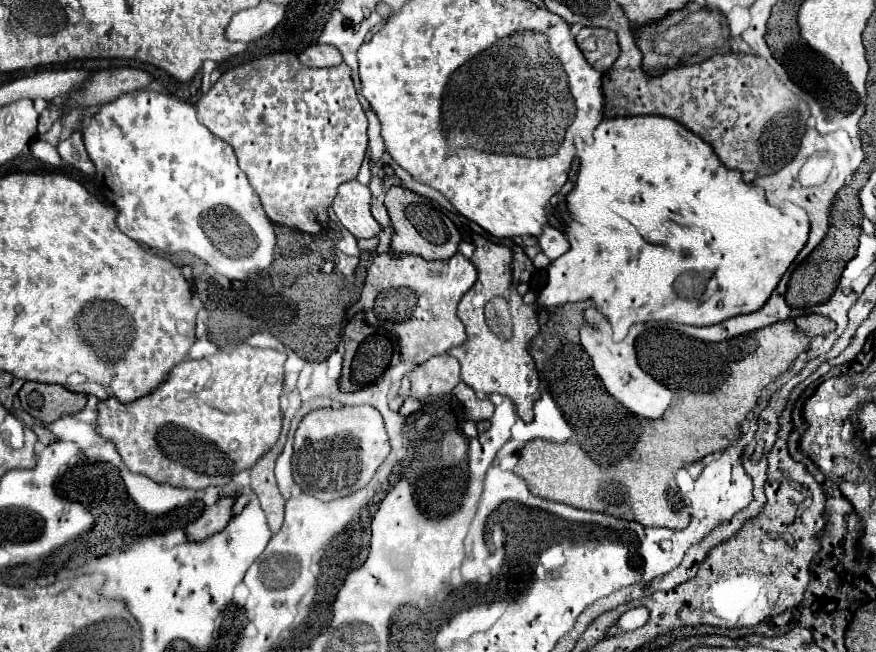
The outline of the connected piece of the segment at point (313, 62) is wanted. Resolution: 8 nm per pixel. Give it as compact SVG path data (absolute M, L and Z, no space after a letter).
M312 44L298 56L298 60L308 68L324 68L324 66L338 66L342 62L342 56L334 46Z

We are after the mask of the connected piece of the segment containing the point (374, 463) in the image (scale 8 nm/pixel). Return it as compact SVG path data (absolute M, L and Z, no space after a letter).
M370 404L318 408L308 412L294 434L294 482L318 500L334 500L364 488L390 454L390 442L380 412Z

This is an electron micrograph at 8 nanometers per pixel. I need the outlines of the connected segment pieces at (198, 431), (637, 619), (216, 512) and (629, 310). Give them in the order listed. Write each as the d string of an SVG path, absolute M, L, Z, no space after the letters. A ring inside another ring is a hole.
M240 344L232 350L220 350L202 360L178 364L168 380L142 400L120 404L116 398L98 402L96 428L100 436L112 442L134 474L144 474L158 484L202 490L208 486L226 486L234 474L252 468L280 436L282 412L280 394L284 388L286 354L270 348L252 348Z
M632 608L632 610L624 612L610 628L606 628L606 636L616 636L620 632L636 630L648 622L648 616L650 616L648 608Z
M222 496L216 504L208 506L198 520L188 524L186 534L188 540L204 540L216 532L220 532L230 520L232 520L232 506L236 498L234 496Z
M622 116L622 118L604 118L602 124L594 130L594 142L584 144L582 140L576 142L578 158L580 158L580 170L574 190L568 194L568 214L572 220L566 226L566 236L570 242L570 250L556 258L548 266L548 284L538 296L540 306L562 306L568 302L580 302L580 300L592 300L596 308L610 320L614 328L614 340L620 342L628 328L632 324L650 322L650 320L668 320L678 324L692 324L692 326L712 326L720 324L732 316L748 314L764 306L764 302L770 298L772 290L788 270L788 266L794 262L798 252L804 248L810 232L808 216L802 208L794 204L786 204L782 208L774 208L766 202L764 190L754 184L744 184L740 172L726 170L726 166L716 158L710 144L706 144L702 138L686 130L682 124L662 118L662 116ZM684 272L700 272L704 276L704 296L696 296L696 300L680 300L676 296L676 276L684 276Z

